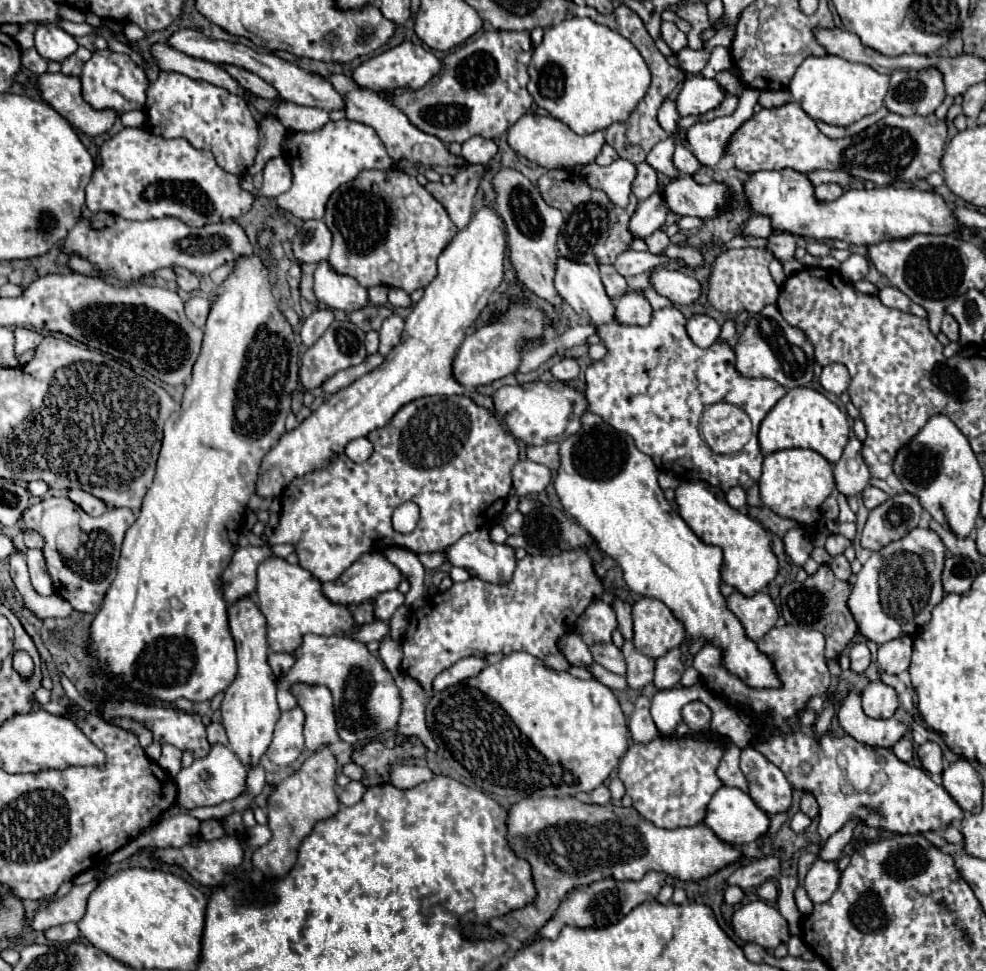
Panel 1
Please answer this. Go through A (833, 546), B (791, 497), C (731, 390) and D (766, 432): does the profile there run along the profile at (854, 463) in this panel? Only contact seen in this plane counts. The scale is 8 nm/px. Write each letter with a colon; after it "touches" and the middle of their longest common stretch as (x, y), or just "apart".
A: apart
B: touches (834, 479)
C: apart
D: touches (843, 450)

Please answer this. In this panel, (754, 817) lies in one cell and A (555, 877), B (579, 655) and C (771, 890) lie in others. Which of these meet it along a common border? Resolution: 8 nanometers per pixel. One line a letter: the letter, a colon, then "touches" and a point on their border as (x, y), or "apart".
A: touches (718, 837)
B: apart
C: apart

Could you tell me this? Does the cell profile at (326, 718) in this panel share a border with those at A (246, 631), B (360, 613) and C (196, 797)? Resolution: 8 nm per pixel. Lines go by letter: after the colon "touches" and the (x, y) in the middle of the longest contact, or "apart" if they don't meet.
A: apart
B: apart
C: apart

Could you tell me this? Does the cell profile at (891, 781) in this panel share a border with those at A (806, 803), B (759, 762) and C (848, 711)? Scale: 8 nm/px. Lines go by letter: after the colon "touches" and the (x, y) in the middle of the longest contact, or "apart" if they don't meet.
A: touches (815, 799)
B: touches (775, 765)
C: touches (867, 743)

